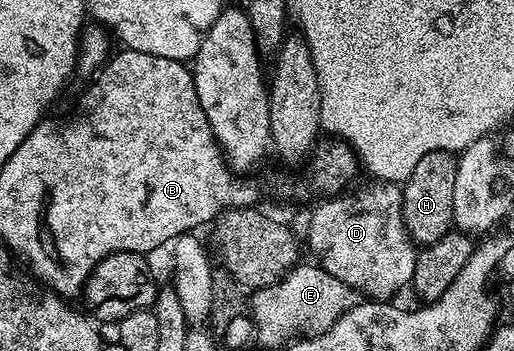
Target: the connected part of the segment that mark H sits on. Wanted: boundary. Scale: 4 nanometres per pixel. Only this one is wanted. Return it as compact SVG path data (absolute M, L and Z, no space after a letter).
M451 151L428 152L428 156L420 156L416 168L412 168L412 176L401 183L402 219L410 233L410 241L419 247L430 246L445 234L451 233L454 226L452 188L456 188L457 167L457 157Z

